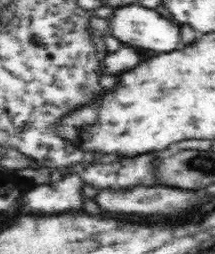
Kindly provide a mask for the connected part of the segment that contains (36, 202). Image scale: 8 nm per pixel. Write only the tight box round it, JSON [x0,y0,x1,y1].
[18,175,80,213]

